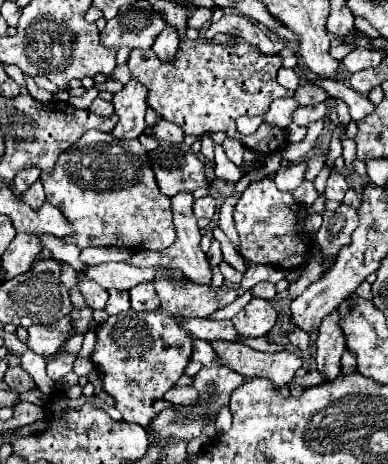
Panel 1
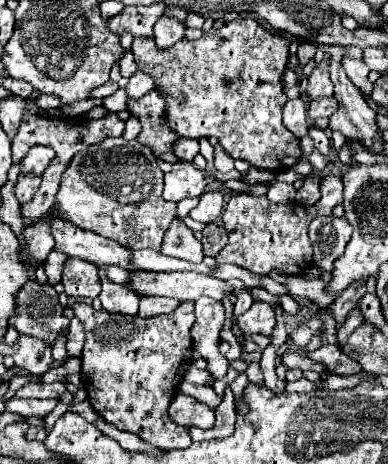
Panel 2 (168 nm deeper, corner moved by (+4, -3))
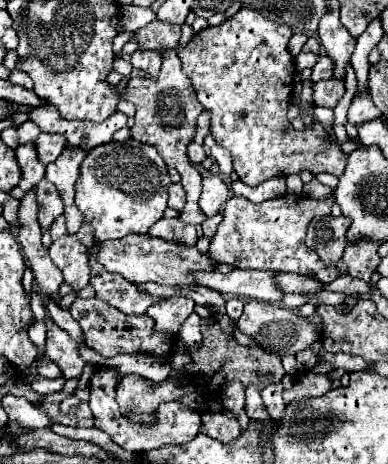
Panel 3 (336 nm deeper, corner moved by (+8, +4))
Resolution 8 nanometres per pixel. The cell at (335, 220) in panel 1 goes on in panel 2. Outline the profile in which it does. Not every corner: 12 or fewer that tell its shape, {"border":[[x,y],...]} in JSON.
{"border":[[318,216],[310,224],[314,264],[332,270],[350,242],[346,216]]}

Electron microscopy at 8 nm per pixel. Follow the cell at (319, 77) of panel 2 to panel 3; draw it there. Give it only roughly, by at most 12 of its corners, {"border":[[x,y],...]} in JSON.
{"border":[[320,55],[312,67],[312,81],[334,75],[334,63]]}

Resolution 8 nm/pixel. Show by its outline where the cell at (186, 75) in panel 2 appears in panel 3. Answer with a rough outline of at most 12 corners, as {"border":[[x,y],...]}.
{"border":[[242,7],[178,47],[158,19],[140,49],[178,49],[210,133],[250,187],[348,155],[286,117],[292,29]]}

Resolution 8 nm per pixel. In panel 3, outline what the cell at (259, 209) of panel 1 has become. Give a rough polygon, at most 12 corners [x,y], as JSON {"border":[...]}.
{"border":[[334,199],[226,201],[210,253],[236,269],[330,283],[304,239]]}

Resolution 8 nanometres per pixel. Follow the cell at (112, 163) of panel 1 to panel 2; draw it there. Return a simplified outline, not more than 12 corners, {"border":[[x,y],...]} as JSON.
{"border":[[106,138],[62,172],[54,206],[130,250],[176,218],[138,140]]}

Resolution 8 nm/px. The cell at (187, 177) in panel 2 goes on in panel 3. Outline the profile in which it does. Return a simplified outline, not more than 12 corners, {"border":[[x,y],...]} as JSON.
{"border":[[180,183],[168,189],[168,207],[182,211],[186,193]]}

